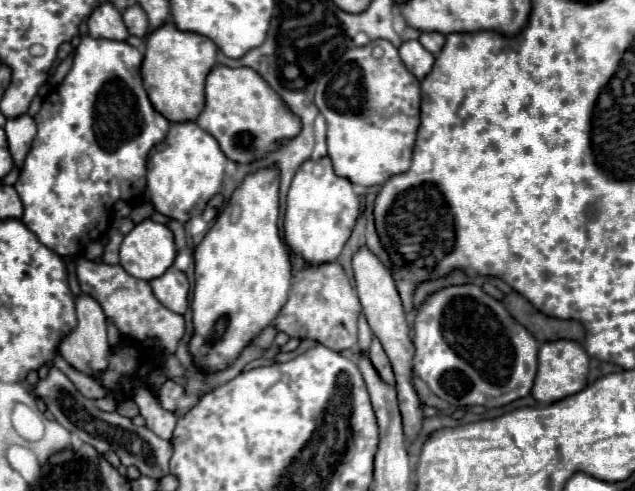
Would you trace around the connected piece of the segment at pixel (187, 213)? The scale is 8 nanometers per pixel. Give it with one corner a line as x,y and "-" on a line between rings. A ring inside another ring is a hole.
196,122
172,124
166,140
155,146
147,162
146,198
152,202
154,210
174,218
178,222
188,222
200,216
208,200
220,190
226,160
218,142

